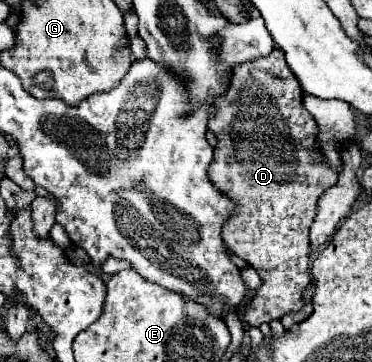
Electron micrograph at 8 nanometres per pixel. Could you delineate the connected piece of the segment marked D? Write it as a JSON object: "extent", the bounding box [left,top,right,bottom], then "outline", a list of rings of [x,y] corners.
{"extent":[208,47,338,325],"outline":[[[276,47],[270,55],[232,69],[230,87],[226,95],[214,101],[214,115],[208,121],[208,129],[218,137],[214,159],[208,165],[208,175],[212,185],[236,205],[222,227],[222,239],[230,251],[252,265],[262,279],[260,289],[256,289],[252,301],[242,309],[242,321],[248,325],[270,323],[272,319],[280,319],[286,313],[302,309],[302,293],[310,285],[310,225],[316,217],[320,195],[338,181],[338,173],[320,159],[316,121],[304,109],[302,97],[302,87],[298,85],[294,73],[290,73],[282,49]]]}

